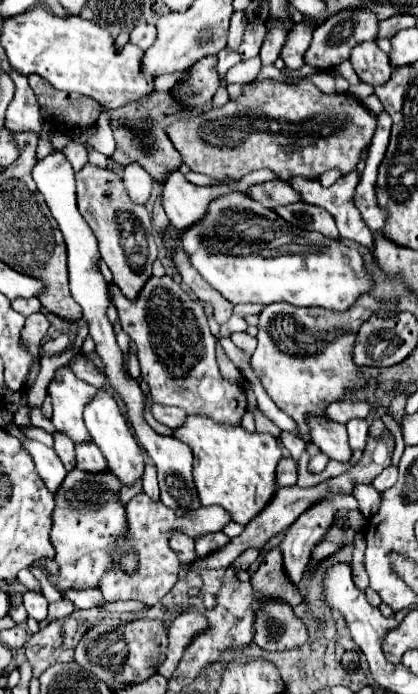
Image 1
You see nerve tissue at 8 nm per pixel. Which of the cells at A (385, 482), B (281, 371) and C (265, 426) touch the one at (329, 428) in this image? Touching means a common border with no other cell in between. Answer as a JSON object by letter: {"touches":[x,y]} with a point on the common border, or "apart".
{"A":"apart","B":{"touches":[309,424]},"C":"apart"}

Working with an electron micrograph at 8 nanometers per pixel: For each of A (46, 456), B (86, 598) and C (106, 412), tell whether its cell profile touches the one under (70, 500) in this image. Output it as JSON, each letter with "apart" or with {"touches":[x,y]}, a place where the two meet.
{"A":{"touches":[61,483]},"B":{"touches":[78,589]},"C":{"touches":[115,477]}}

